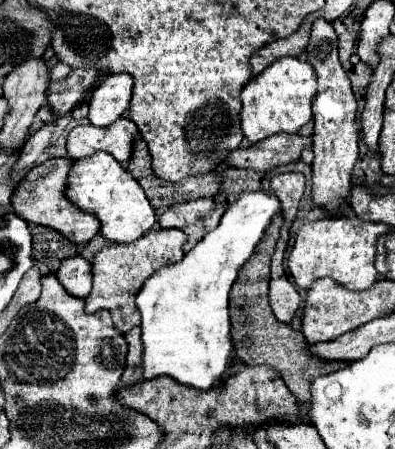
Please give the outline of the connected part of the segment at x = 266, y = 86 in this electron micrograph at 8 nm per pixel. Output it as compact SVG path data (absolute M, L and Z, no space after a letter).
M282 57L242 89L242 129L250 143L258 143L276 133L298 133L312 119L312 99L316 95L316 73L310 63L296 57Z

